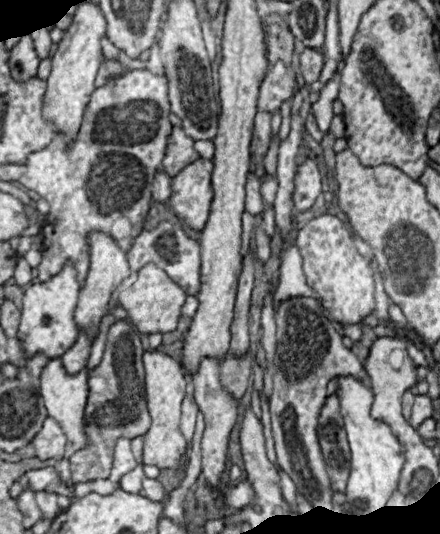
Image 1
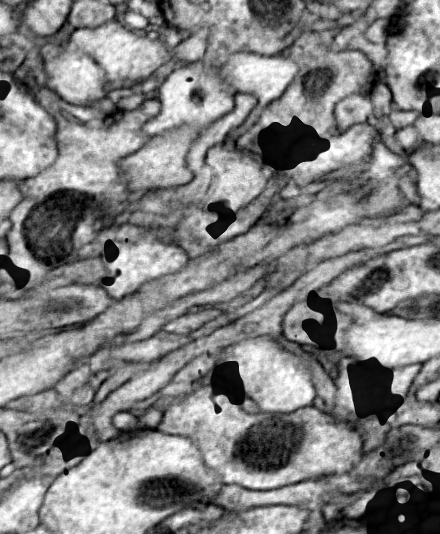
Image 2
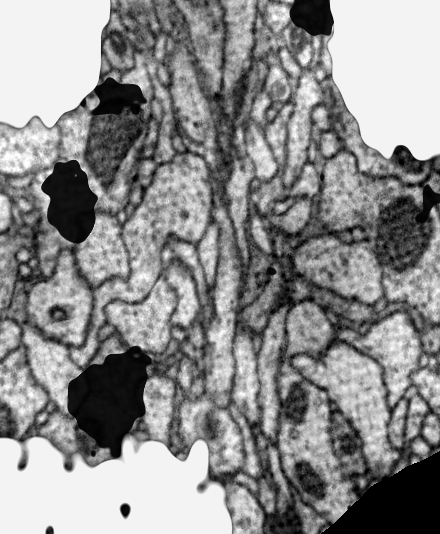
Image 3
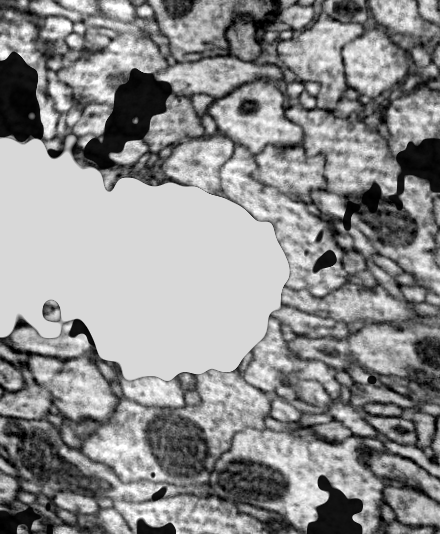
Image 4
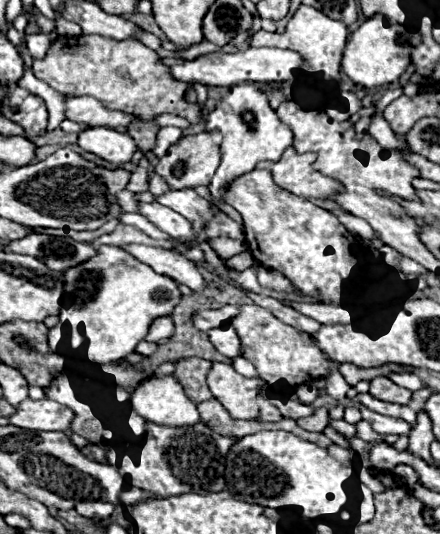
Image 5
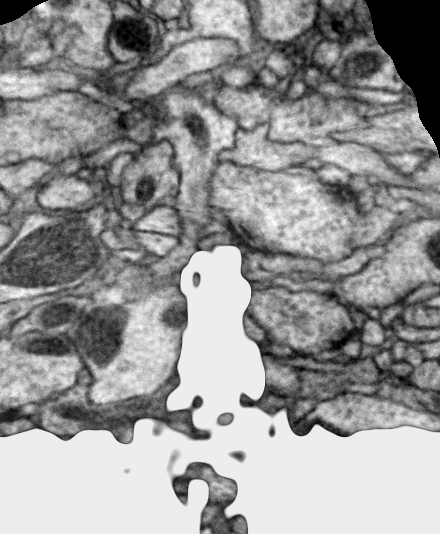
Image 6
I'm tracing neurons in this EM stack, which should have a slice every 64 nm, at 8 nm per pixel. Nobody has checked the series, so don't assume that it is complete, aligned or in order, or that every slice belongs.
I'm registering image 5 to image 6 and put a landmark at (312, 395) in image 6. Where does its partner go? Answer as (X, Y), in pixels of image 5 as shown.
(257, 420)

